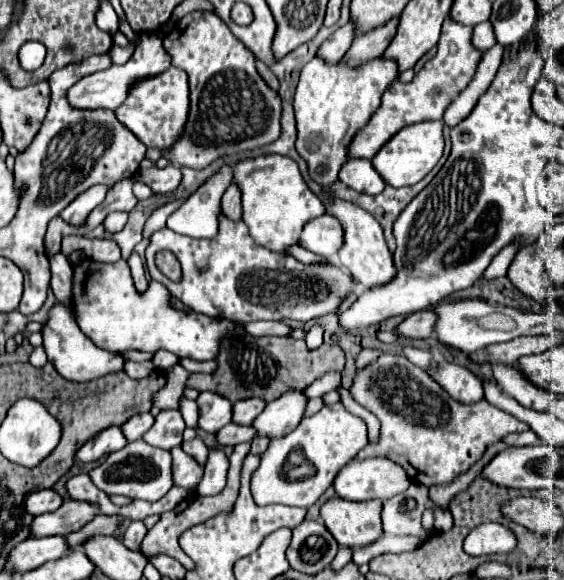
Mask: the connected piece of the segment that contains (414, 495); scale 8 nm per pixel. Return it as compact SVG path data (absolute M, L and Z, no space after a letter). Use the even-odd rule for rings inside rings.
M410 485L404 493L388 499L382 505L382 529L386 535L414 535L426 539L430 533L420 525L422 511L430 505L428 489Z

